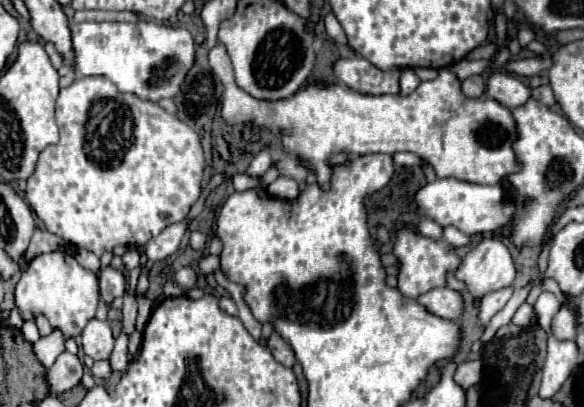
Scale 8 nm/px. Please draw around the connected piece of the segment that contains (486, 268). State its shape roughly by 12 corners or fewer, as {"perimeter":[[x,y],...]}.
{"perimeter":[[483,237],[455,277],[475,299],[513,283],[513,257]]}

